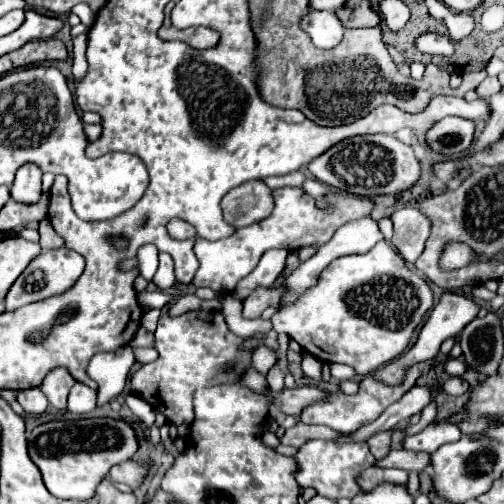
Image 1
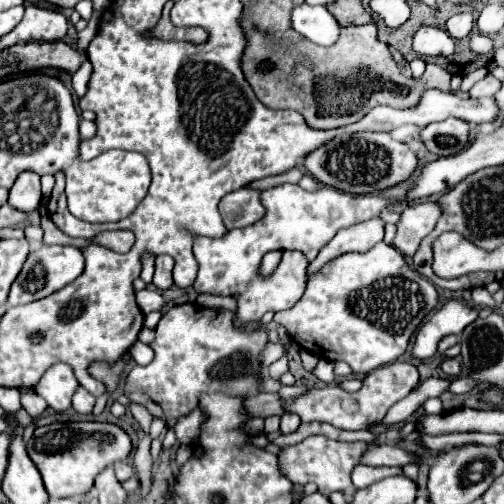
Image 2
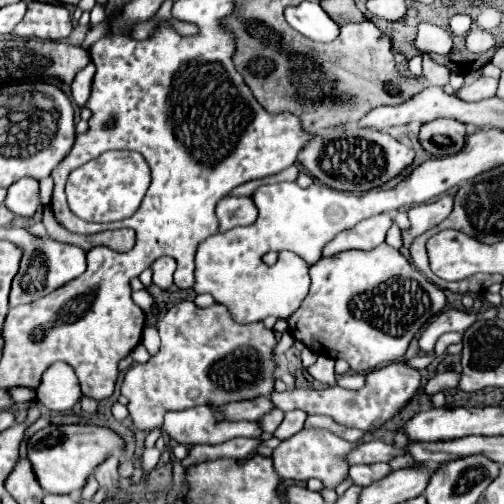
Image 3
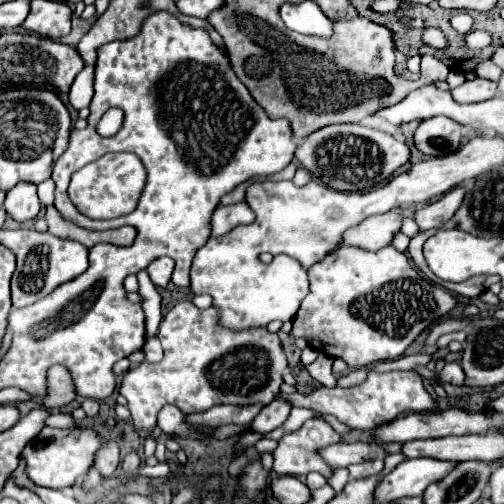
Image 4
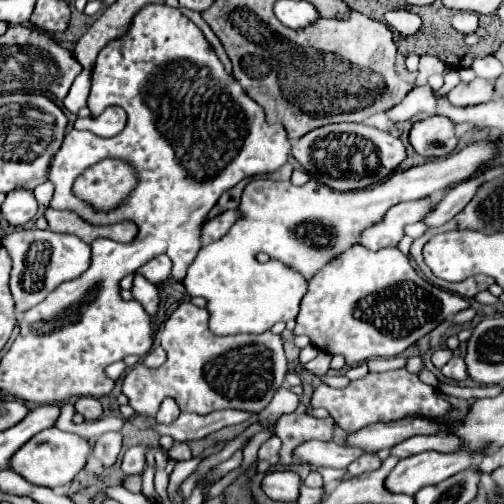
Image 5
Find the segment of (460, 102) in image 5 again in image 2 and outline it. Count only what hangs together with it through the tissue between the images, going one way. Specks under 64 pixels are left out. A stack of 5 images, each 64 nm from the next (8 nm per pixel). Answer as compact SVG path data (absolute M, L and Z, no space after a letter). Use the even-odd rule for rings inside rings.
M488 74L484 80L480 80L478 84L474 84L472 86L472 90L470 90L470 96L472 98L482 98L482 96L494 96L496 92L498 92L498 88L500 88L500 82L492 76L492 74Z

